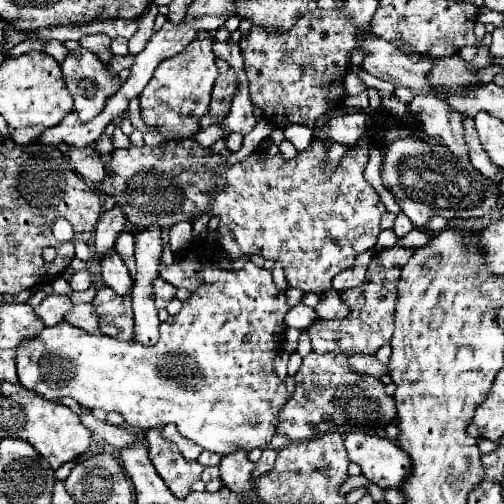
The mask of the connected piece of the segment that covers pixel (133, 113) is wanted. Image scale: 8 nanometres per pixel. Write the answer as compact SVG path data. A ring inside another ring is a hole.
M132 98L132 100L130 100L128 110L126 110L126 116L132 120L132 124L134 124L134 128L136 128L136 130L140 130L140 132L144 132L144 130L146 130L146 124L145 122L142 122L138 98Z

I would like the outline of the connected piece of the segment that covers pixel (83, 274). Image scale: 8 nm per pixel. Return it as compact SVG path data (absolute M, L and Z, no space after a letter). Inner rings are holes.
M78 270L70 280L72 290L88 290L92 286L92 274L88 270Z

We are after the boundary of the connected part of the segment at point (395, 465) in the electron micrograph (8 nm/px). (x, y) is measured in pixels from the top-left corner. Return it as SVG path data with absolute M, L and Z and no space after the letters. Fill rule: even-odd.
M350 432L346 434L346 450L348 458L362 468L362 474L380 488L400 490L412 474L410 456L386 438Z

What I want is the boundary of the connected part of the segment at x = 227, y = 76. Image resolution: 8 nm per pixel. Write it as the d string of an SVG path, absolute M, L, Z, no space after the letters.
M218 58L216 66L218 66L218 78L216 78L216 84L214 84L214 90L212 90L210 108L200 118L202 128L210 126L212 122L222 122L228 116L230 104L232 104L232 98L234 98L234 92L236 92L236 78L234 78L234 72L228 68L228 64Z

